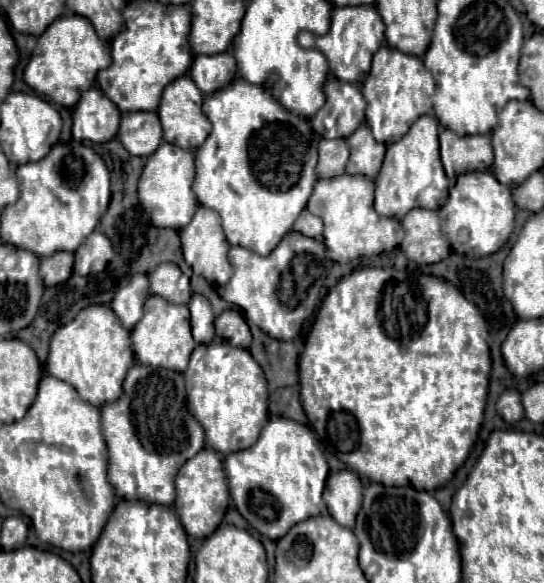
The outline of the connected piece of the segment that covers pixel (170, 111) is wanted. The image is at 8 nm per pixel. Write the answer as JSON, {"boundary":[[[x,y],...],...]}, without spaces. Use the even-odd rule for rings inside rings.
{"boundary":[[[180,76],[164,88],[158,114],[160,114],[160,122],[162,122],[162,128],[164,128],[164,140],[166,142],[194,152],[206,140],[212,124],[202,114],[202,100],[204,100],[204,96],[200,94],[200,90],[196,90],[196,84],[190,80],[190,76]]]}

